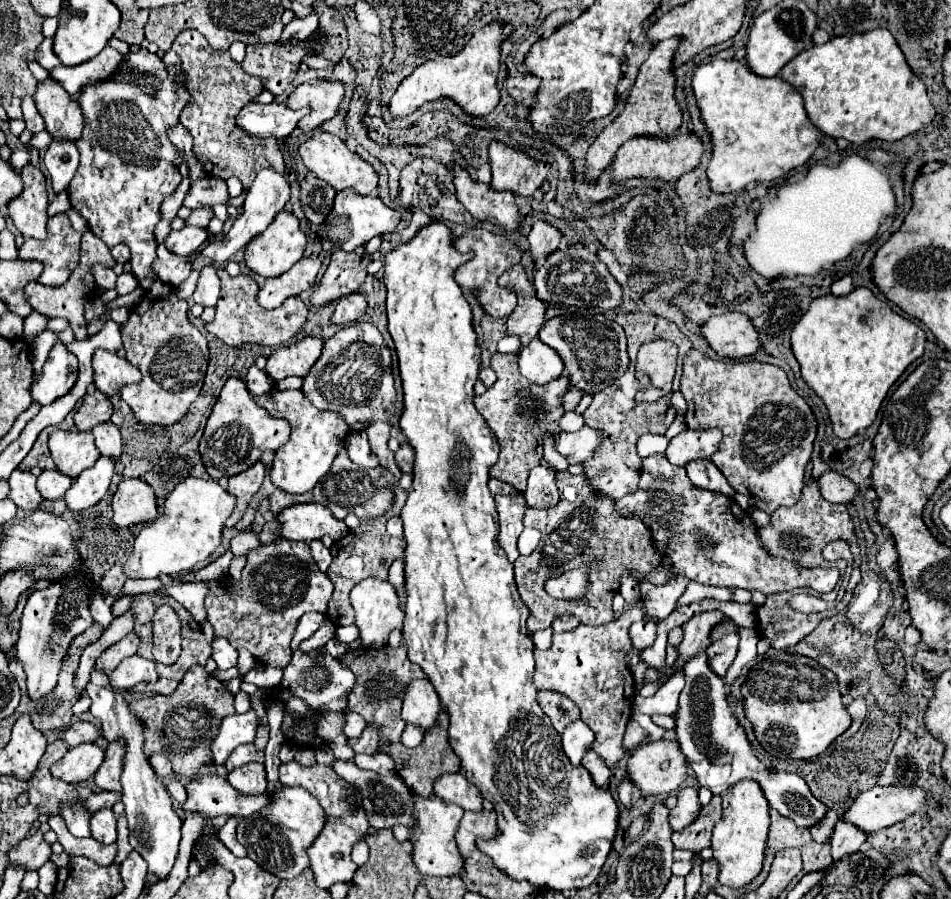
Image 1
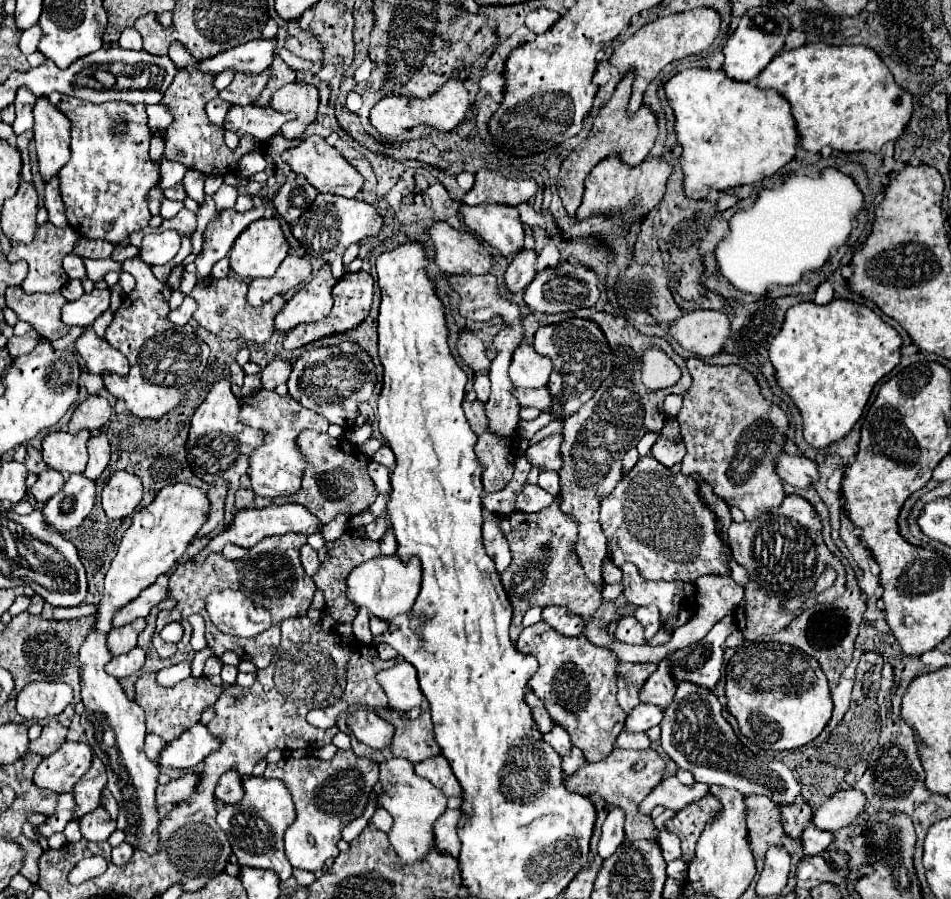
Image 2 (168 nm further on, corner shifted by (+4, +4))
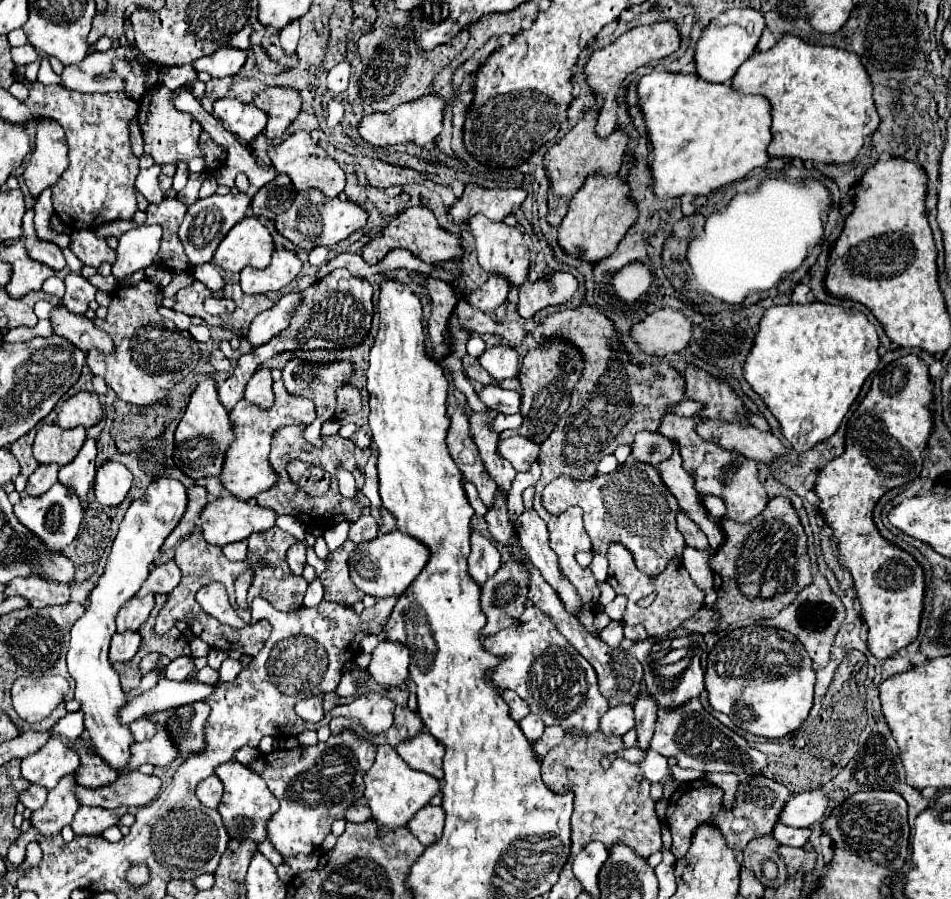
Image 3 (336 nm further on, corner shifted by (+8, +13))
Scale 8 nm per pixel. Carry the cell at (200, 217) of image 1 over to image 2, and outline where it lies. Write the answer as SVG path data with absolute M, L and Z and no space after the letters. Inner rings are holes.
M183 208L175 218L171 220L163 220L163 224L159 226L159 230L177 230L181 232L183 236L187 234L193 234L197 228L197 218L195 218L195 212Z

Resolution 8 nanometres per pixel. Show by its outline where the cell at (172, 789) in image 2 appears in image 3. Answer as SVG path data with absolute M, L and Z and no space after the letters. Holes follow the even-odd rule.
M131 771L129 775L119 775L117 781L89 789L89 787L75 787L75 797L79 805L93 805L93 807L145 807L149 805L161 789L161 779L155 775L143 775L139 771Z

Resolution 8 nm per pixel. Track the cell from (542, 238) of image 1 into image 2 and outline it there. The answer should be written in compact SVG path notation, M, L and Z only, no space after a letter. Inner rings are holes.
M523 248L517 252L505 272L505 284L511 292L525 290L531 280L535 278L535 264L537 264L537 252Z

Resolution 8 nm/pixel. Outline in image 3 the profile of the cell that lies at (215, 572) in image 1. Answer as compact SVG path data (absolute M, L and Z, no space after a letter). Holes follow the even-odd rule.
M223 497L213 503L207 503L201 511L201 529L203 537L211 545L227 545L247 539L251 533L267 531L275 525L275 513L249 505L233 497Z

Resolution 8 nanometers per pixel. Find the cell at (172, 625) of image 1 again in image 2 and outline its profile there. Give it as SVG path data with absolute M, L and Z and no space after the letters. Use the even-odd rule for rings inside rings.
M283 534L283 536L269 536L249 548L247 556L241 560L225 560L221 554L209 556L205 562L197 564L195 560L187 560L177 566L177 570L169 578L169 598L173 598L177 604L173 610L161 610L157 616L157 632L153 636L153 646L161 658L169 658L177 651L177 645L159 638L159 632L169 622L179 622L191 614L201 614L207 618L205 610L205 598L211 592L221 590L239 590L255 604L263 606L271 614L271 626L253 636L253 638L233 638L233 636L221 636L217 626L213 622L207 622L207 646L221 656L225 650L235 650L241 660L251 660L257 668L267 668L271 664L273 654L277 652L277 646L281 644L281 622L287 618L295 618L299 612L307 610L313 602L313 594L317 590L311 576L305 576L303 564L301 564L301 546L307 542L307 536L303 534Z

